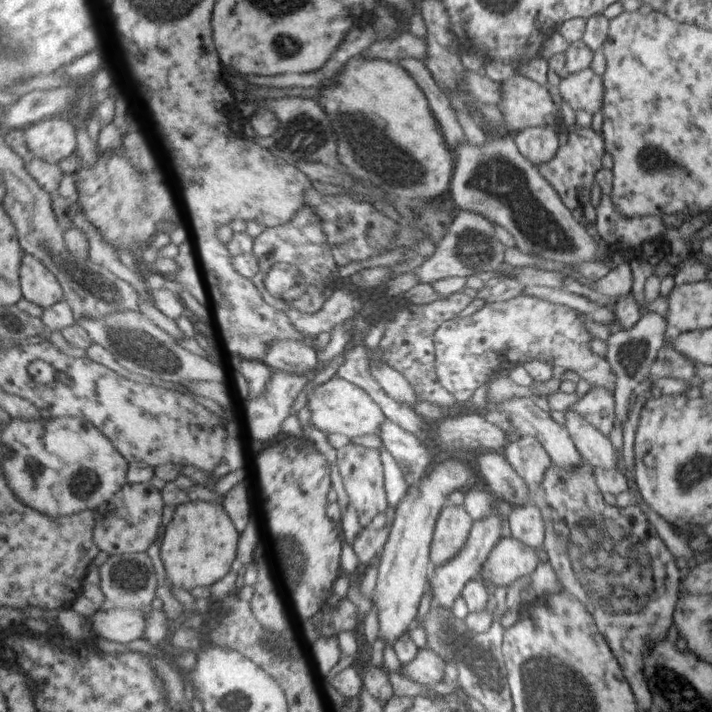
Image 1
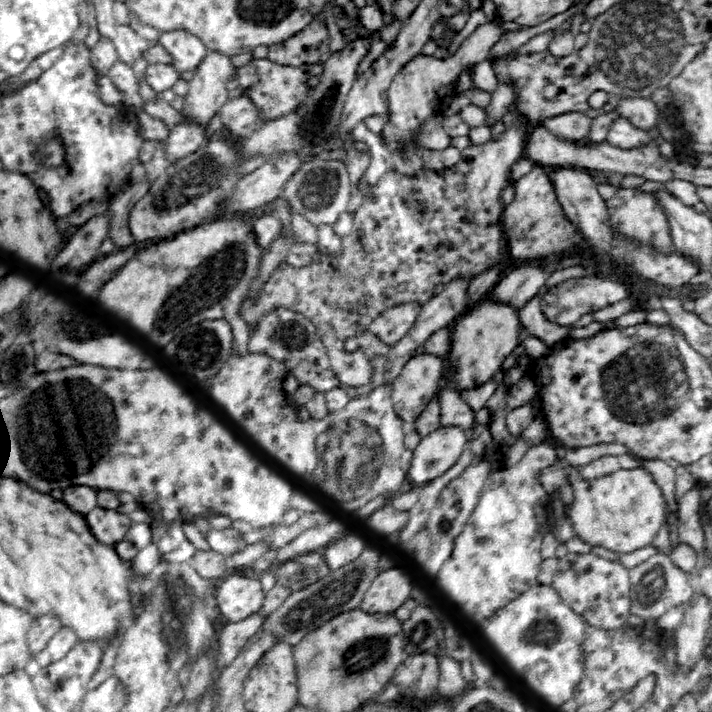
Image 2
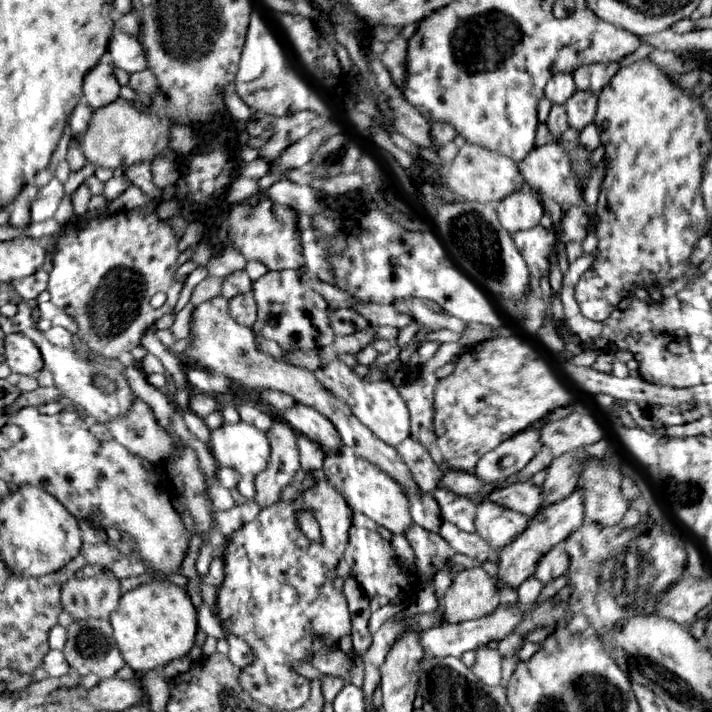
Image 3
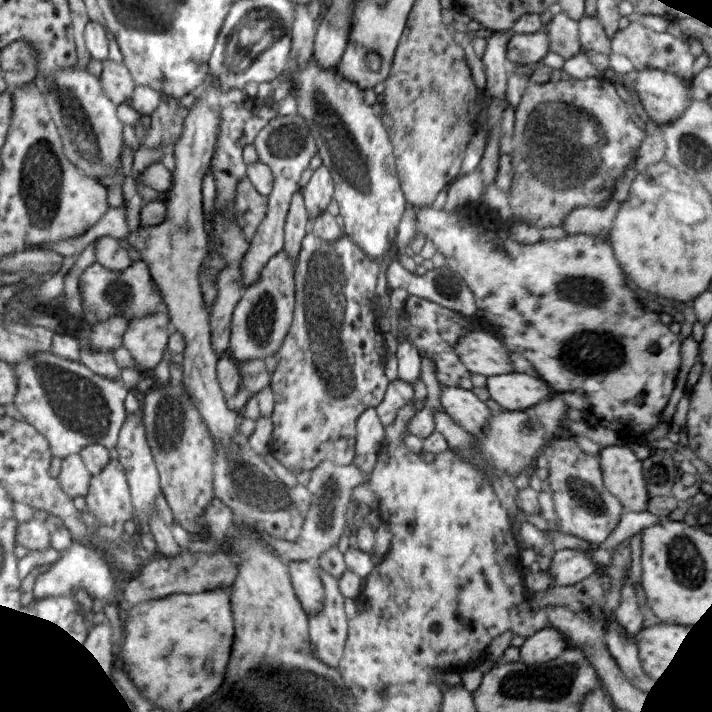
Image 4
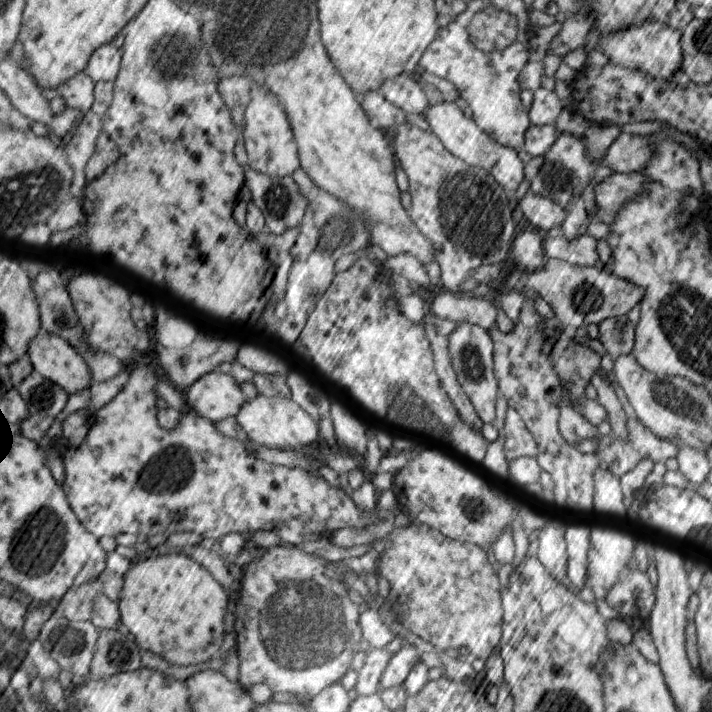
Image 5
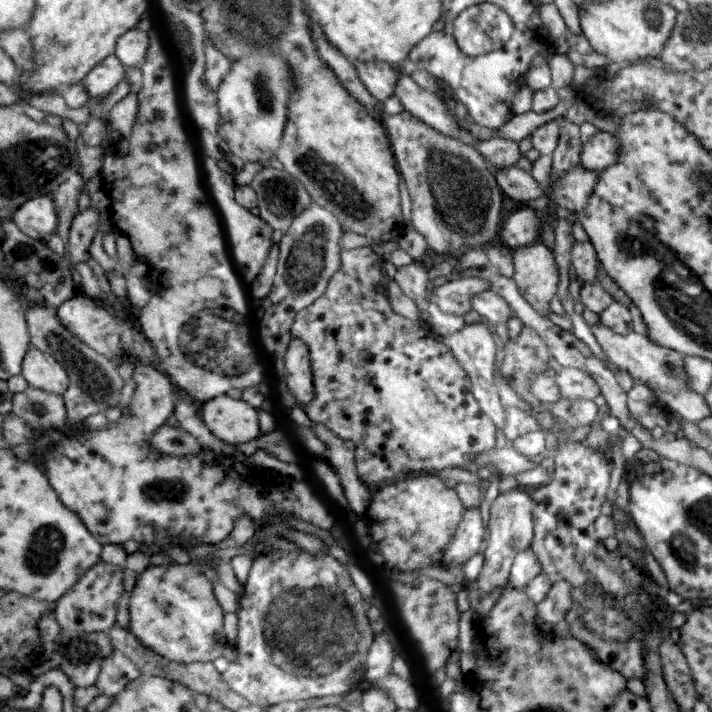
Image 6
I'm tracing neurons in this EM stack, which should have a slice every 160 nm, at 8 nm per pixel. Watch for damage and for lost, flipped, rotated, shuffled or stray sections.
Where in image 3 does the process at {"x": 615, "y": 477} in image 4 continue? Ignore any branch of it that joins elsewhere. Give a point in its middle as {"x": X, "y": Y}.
{"x": 26, "y": 357}

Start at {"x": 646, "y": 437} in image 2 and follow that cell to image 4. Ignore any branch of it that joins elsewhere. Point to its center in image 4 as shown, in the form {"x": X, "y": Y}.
{"x": 572, "y": 139}

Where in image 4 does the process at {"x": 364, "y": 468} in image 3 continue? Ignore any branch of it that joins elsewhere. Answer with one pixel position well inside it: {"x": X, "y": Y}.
{"x": 479, "y": 350}

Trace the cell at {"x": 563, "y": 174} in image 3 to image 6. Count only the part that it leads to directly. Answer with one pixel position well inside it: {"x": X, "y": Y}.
{"x": 602, "y": 151}

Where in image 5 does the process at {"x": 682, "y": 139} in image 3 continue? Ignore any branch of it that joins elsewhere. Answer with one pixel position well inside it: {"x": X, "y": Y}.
{"x": 687, "y": 323}

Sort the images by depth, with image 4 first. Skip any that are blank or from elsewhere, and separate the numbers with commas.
4, 5, 6, 2, 1, 3

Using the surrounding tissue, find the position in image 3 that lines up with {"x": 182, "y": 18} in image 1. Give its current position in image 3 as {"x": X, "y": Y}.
{"x": 207, "y": 72}

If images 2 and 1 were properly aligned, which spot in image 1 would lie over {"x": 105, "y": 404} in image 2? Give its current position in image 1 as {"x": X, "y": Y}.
{"x": 188, "y": 12}

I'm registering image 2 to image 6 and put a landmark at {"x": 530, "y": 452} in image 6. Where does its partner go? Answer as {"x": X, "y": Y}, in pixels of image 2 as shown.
{"x": 480, "y": 119}

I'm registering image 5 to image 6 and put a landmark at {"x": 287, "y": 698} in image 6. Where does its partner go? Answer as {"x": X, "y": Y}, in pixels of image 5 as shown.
{"x": 278, "y": 687}

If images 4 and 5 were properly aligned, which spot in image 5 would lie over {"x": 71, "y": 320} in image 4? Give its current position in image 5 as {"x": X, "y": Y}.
{"x": 612, "y": 249}

